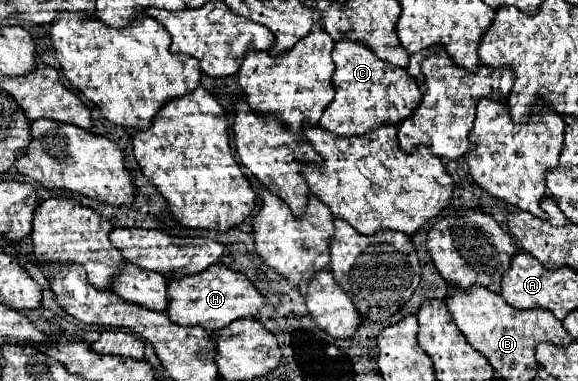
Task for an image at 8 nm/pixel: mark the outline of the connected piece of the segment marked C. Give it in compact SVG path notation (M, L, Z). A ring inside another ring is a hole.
M339 40L333 48L333 62L335 98L323 110L323 116L319 120L319 126L329 130L331 134L359 136L369 132L371 128L377 128L379 124L397 124L411 116L413 108L421 102L419 84L407 74L407 68L399 68L387 64L385 60L379 60L375 52L371 52L371 48L365 48L365 44L357 40Z

